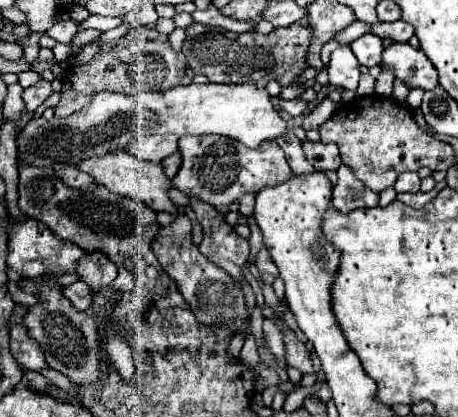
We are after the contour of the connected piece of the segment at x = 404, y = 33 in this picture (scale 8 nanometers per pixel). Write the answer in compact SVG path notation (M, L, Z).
M400 19L394 23L376 23L376 25L372 25L372 33L380 35L382 39L390 37L394 41L408 41L414 35L414 27Z

